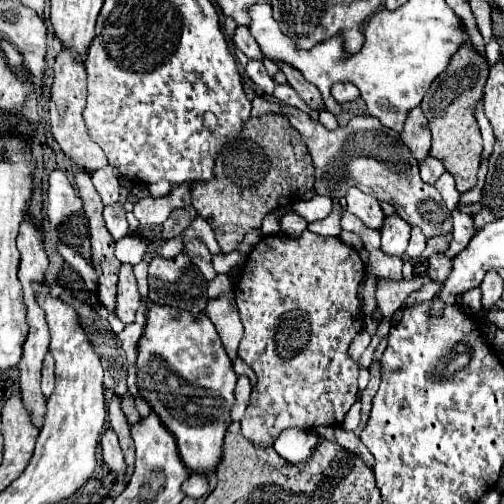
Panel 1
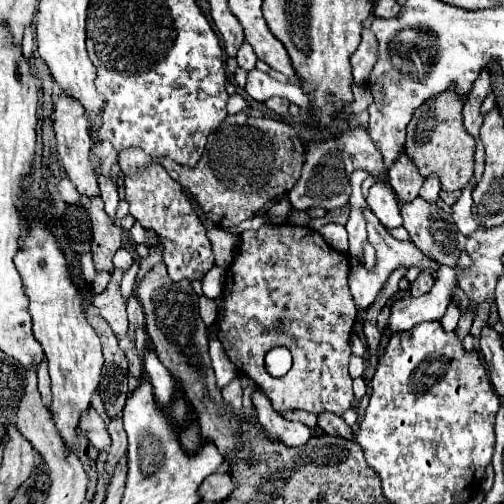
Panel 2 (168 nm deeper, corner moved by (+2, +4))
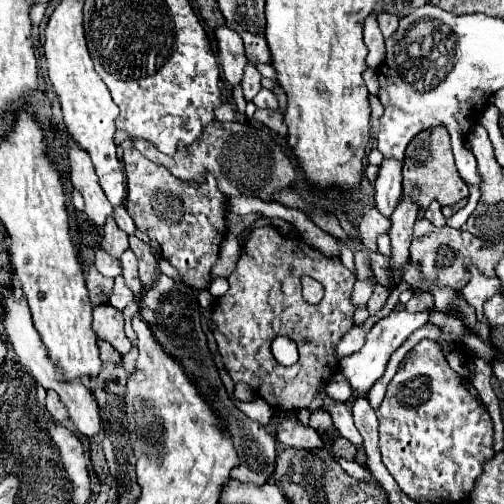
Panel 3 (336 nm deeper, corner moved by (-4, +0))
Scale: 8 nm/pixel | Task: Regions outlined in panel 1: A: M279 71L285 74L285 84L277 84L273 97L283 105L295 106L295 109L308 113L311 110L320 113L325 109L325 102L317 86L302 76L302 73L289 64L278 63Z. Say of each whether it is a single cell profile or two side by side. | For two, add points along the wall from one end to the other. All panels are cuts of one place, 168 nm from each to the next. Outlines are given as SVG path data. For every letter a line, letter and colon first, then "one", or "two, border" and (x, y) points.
A: two, border (287, 81), (299, 96), (310, 110)

